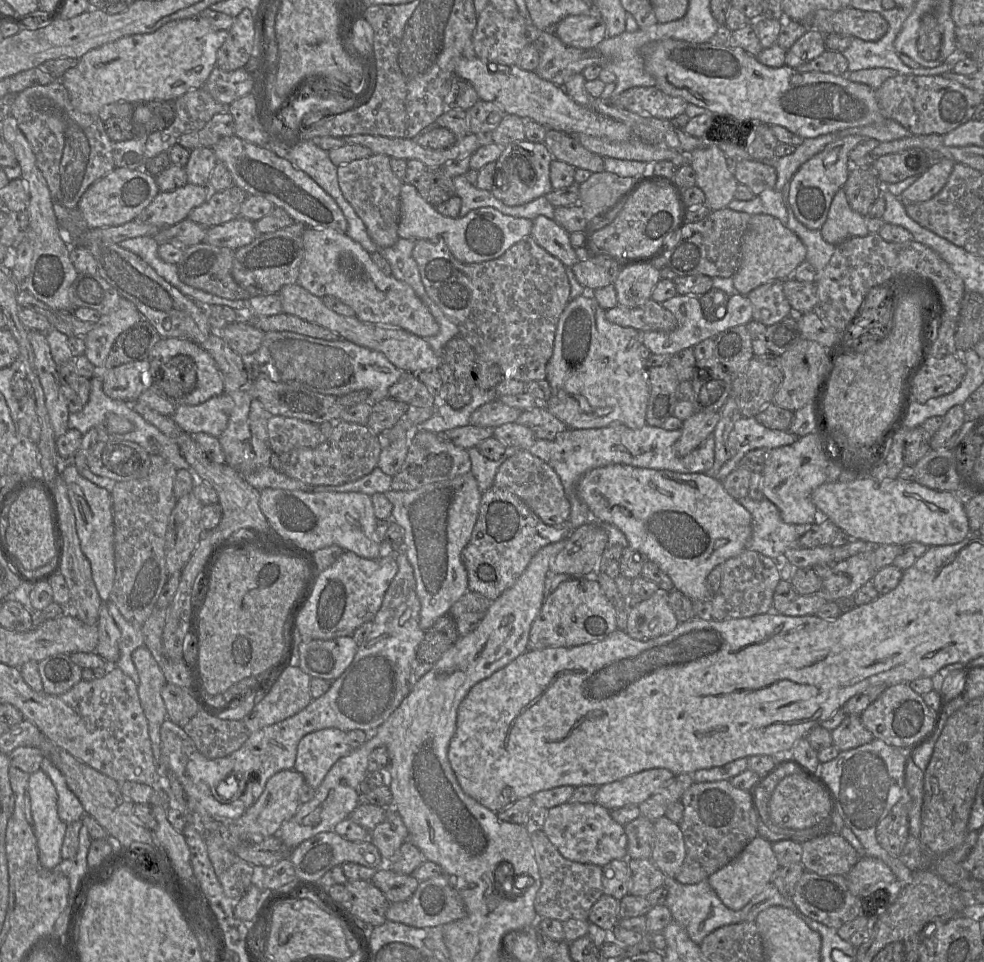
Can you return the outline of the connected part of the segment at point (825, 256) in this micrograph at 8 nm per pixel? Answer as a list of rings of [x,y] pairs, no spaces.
[[[789,183],[782,190],[783,200],[787,207],[787,227],[793,231],[806,247],[806,260],[817,270],[823,272],[835,252],[836,245],[826,242],[820,230],[809,229],[795,217],[789,203]]]

